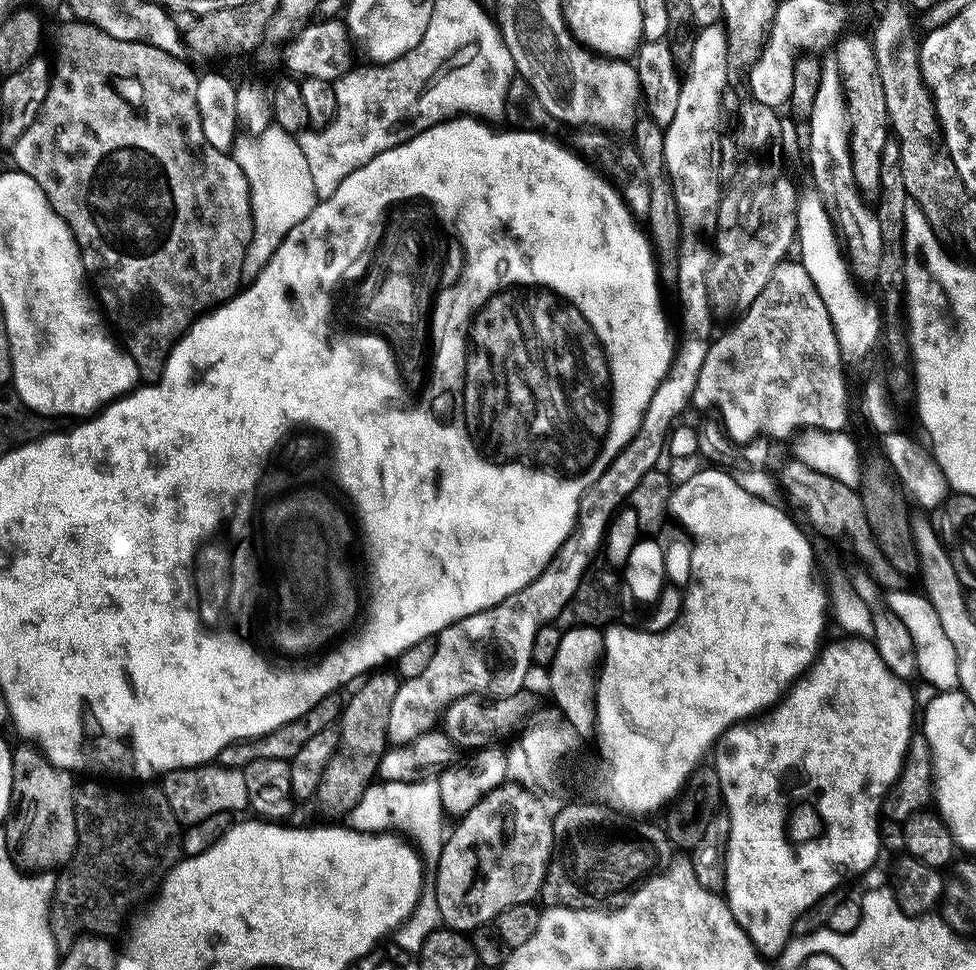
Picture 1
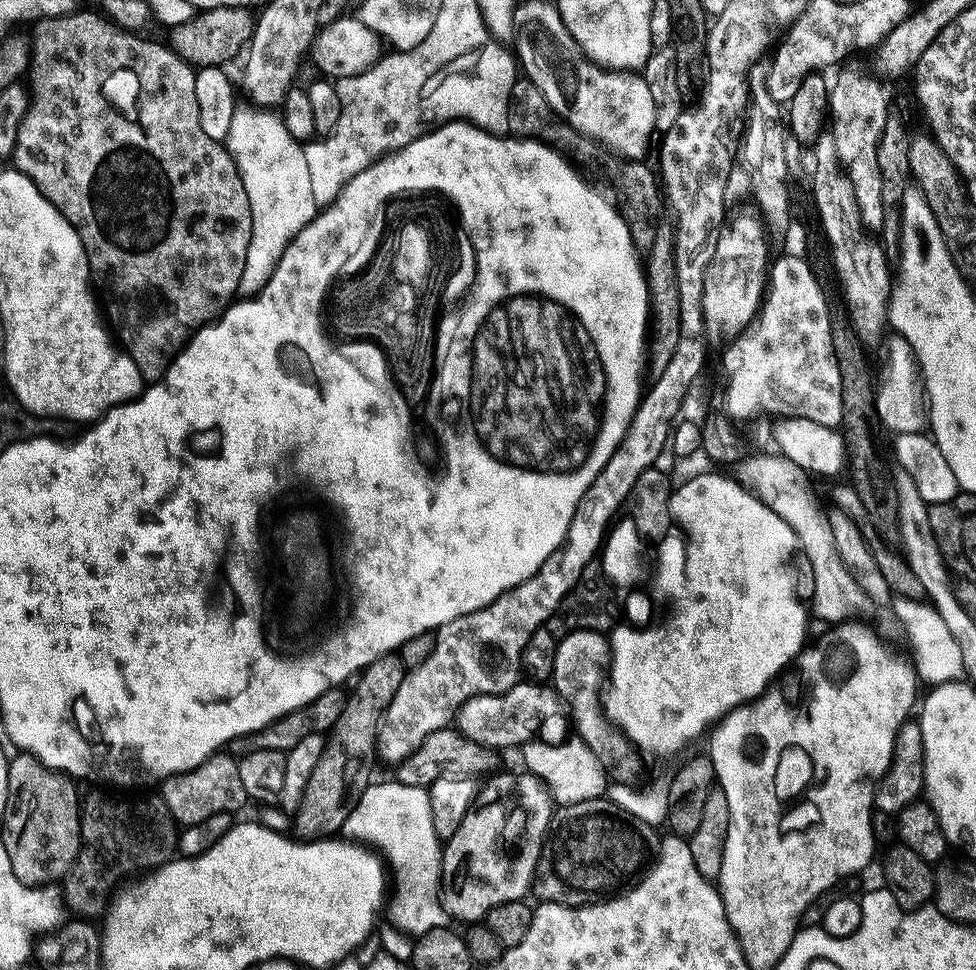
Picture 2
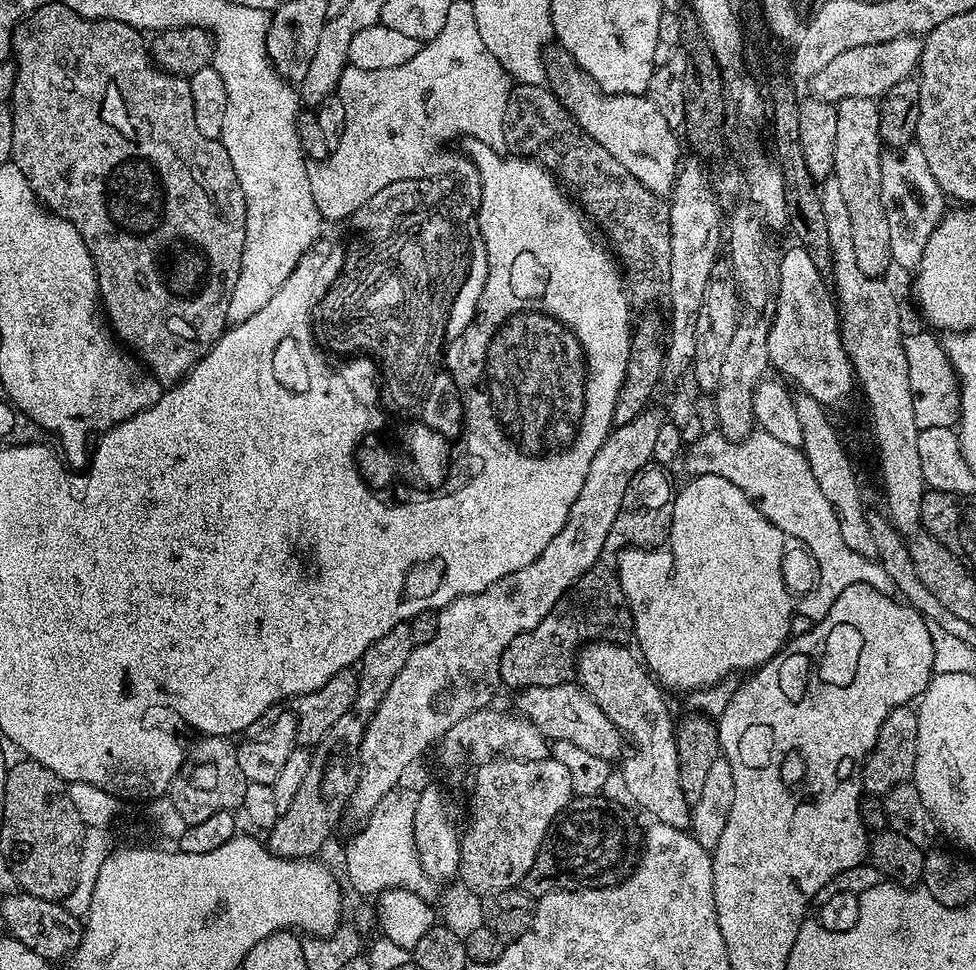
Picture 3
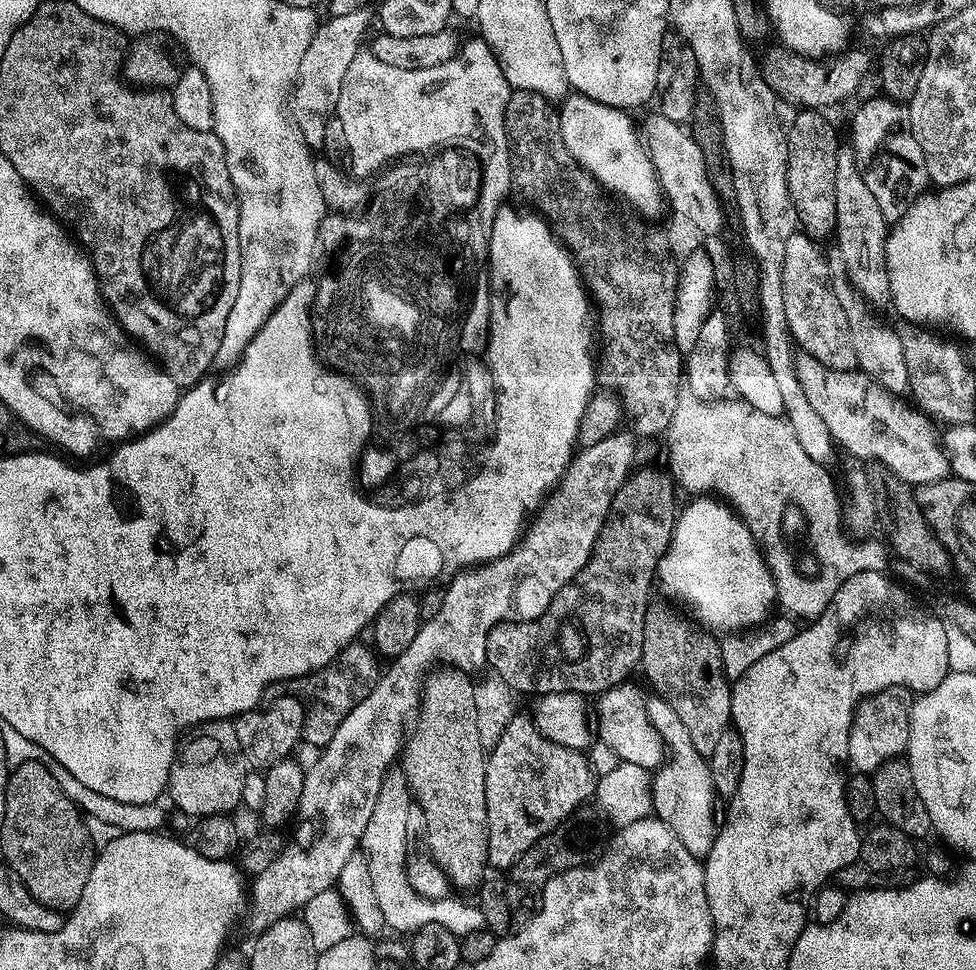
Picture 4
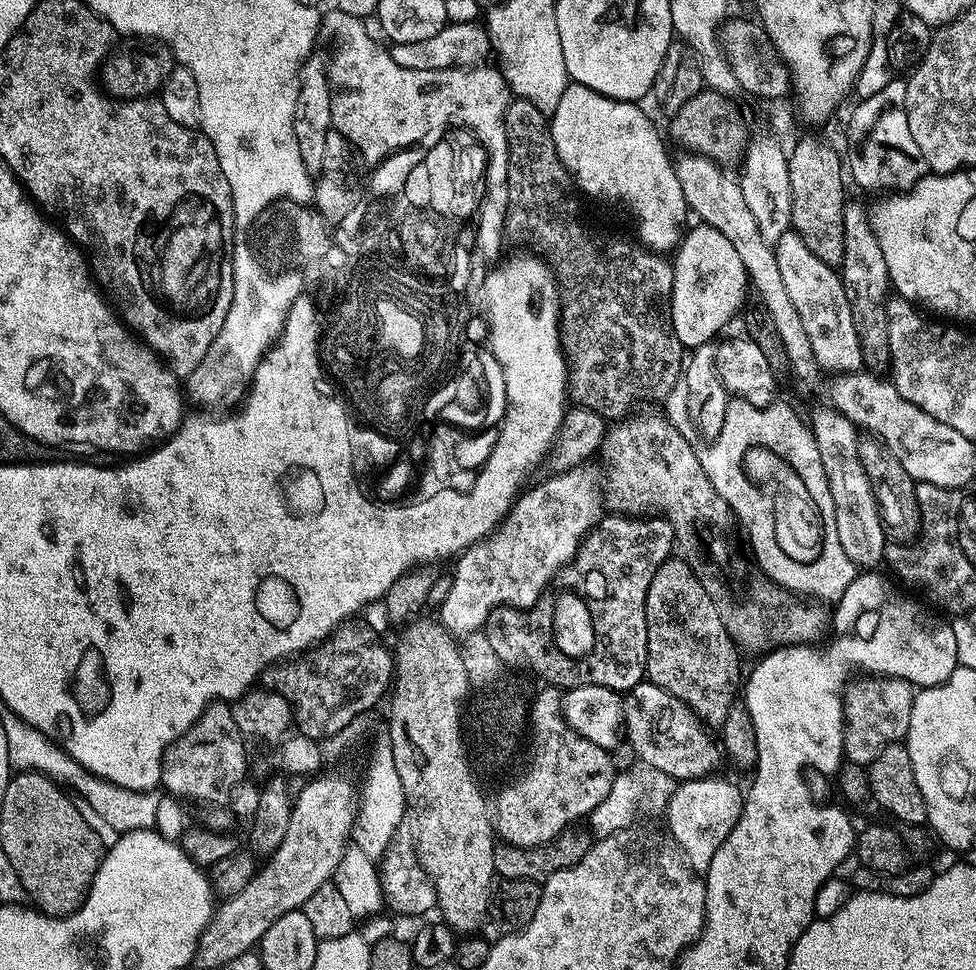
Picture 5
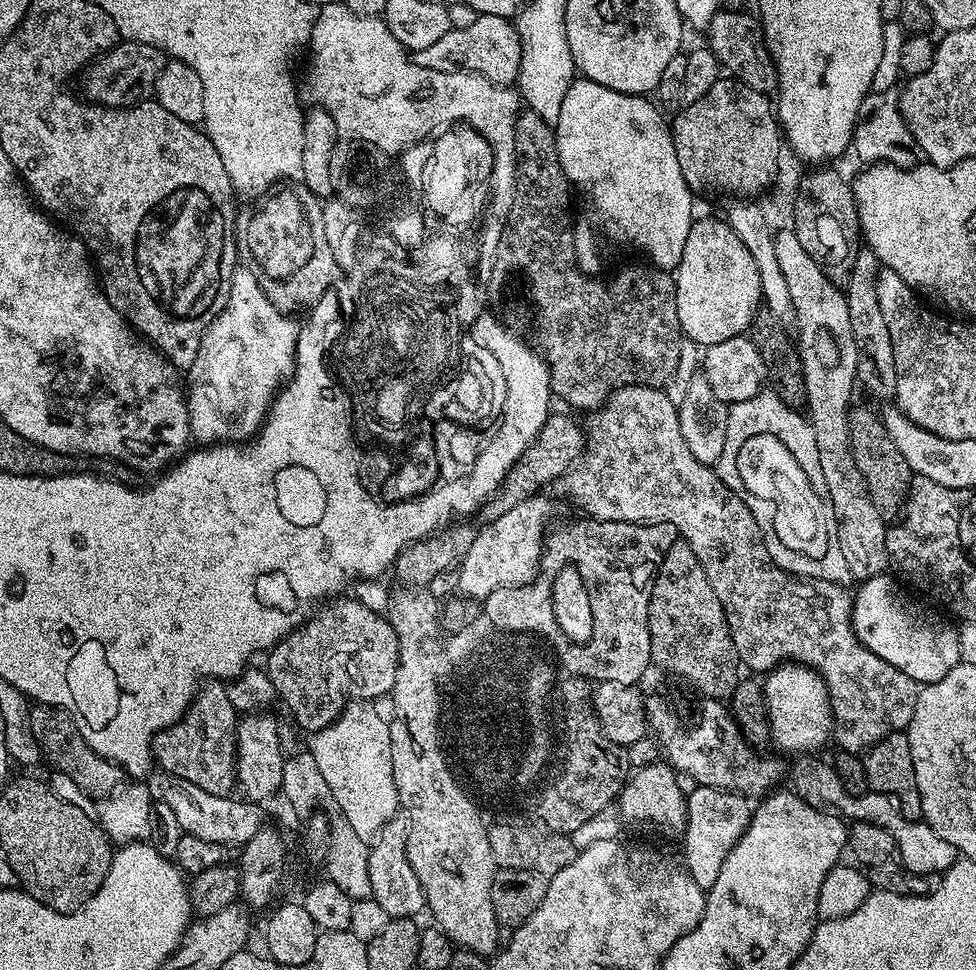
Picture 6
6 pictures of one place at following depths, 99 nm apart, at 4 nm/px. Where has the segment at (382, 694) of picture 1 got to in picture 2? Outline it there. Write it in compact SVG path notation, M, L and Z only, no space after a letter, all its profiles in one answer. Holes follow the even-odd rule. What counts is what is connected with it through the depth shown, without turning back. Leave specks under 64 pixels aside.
M389 654L370 662L355 677L352 692L350 688L344 702L342 718L338 718L331 732L327 733L322 758L318 758L314 774L310 774L310 782L296 811L294 823L297 837L311 842L335 837L343 829L350 810L373 779L372 767L378 764L376 735L384 721L384 711L390 702L394 702L398 686L402 686L405 671L399 655Z

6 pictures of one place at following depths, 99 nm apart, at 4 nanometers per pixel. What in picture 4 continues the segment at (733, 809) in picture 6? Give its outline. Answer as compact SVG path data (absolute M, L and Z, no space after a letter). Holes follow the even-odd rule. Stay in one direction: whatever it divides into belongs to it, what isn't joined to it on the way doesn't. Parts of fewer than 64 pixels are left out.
M653 695L647 701L648 718L652 723L652 731L666 749L666 759L655 769L651 777L652 806L655 815L667 817L668 796L676 796L672 804L670 823L674 834L690 850L690 854L701 858L707 857L708 851L714 846L718 831L718 798L712 791L712 775L708 769L708 760L694 750L694 742L690 742L690 734L686 734L686 726L682 726L682 718L674 714L674 706L670 706L661 698Z

